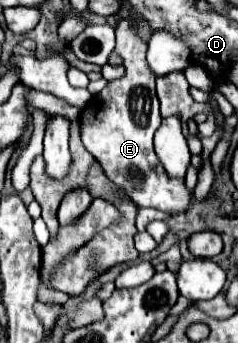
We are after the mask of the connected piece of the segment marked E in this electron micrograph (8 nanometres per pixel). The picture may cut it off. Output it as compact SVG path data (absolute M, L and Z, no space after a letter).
M128 19L120 21L116 27L116 53L120 53L126 73L124 77L110 81L82 109L80 135L84 147L102 165L104 175L118 187L124 187L138 207L156 207L162 211L180 213L188 209L190 193L186 191L184 181L168 181L164 169L160 169L158 177L158 161L152 149L152 139L162 123L162 117L154 91L154 77L148 73L146 65L146 49L146 41L132 29L132 23Z

